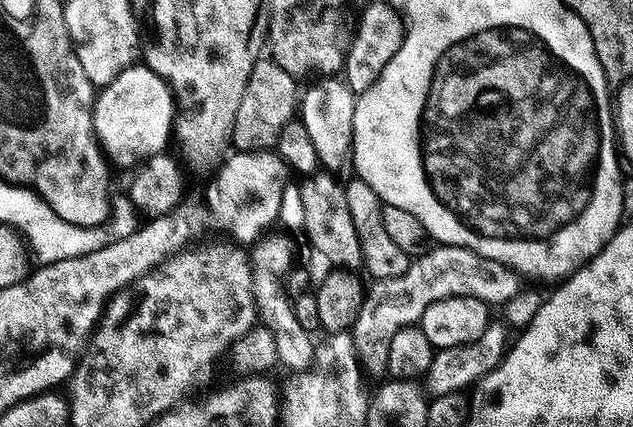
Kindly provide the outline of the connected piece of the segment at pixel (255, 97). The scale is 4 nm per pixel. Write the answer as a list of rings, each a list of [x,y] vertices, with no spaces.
[[[260,57],[255,63],[253,72],[245,84],[245,92],[241,92],[241,104],[237,104],[237,112],[233,120],[231,146],[244,154],[256,154],[259,150],[278,147],[279,137],[287,122],[292,121],[297,110],[296,79],[284,73],[275,65],[270,57]]]

